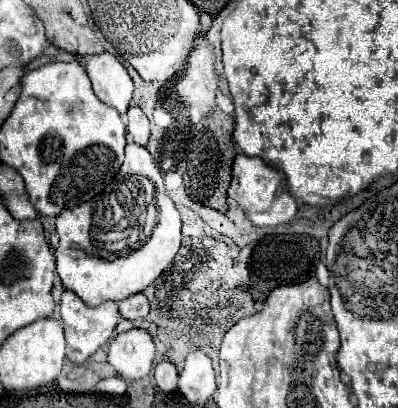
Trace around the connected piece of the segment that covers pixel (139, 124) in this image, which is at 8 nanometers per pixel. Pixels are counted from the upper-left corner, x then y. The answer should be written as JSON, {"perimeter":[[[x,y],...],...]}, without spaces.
{"perimeter":[[[130,106],[128,114],[126,114],[126,128],[130,138],[140,144],[146,146],[148,138],[150,138],[150,120],[146,118],[146,114],[138,108],[138,106]]]}

